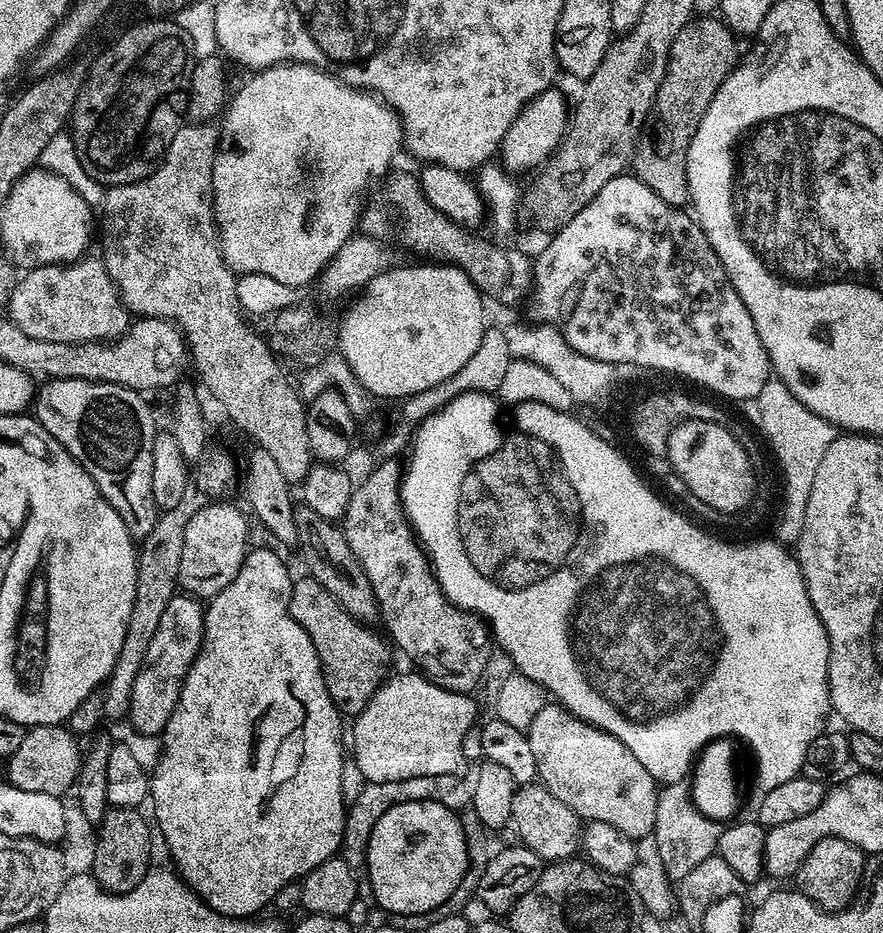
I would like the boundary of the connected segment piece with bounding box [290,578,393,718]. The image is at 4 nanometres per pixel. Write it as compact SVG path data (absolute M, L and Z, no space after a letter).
M311 578L303 579L292 581L290 614L294 622L298 622L298 626L310 634L310 642L314 642L326 690L334 706L345 717L355 718L389 675L388 663L392 660L393 649L383 635L380 637L375 632L375 627L351 616L319 582Z

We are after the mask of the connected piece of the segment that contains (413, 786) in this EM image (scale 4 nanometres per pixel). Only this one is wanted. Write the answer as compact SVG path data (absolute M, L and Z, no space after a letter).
M426 774L422 778L402 778L398 782L365 783L362 794L358 794L358 798L354 798L354 802L347 805L344 814L344 833L338 856L346 862L346 866L350 866L356 879L357 897L363 903L365 900L370 906L376 904L374 890L370 886L368 877L368 843L370 834L374 834L374 826L378 826L378 818L382 818L382 814L386 814L386 810L394 806L423 800L438 802L457 814L463 813L463 808L468 810L472 807L473 785L468 780L464 781L462 777L463 775L460 774Z

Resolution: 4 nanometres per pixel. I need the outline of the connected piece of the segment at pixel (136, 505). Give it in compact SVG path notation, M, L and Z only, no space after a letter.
M49 380L39 385L34 396L34 418L66 451L90 474L94 486L118 510L122 522L134 538L143 538L154 530L158 509L154 502L154 438L158 431L156 420L141 393L117 384L103 384L93 380Z

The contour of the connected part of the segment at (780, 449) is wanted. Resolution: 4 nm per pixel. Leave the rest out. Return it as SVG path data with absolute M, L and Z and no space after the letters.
M769 378L766 386L762 386L754 401L756 412L760 415L760 428L784 471L782 496L792 496L792 500L810 498L810 490L814 486L814 474L818 471L818 462L822 462L822 454L830 447L830 442L837 438L837 429L826 418L814 414L779 378Z

